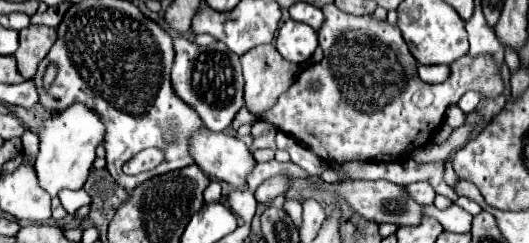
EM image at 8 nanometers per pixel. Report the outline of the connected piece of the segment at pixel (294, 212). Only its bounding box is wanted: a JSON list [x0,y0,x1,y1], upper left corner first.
[284,198,302,226]

